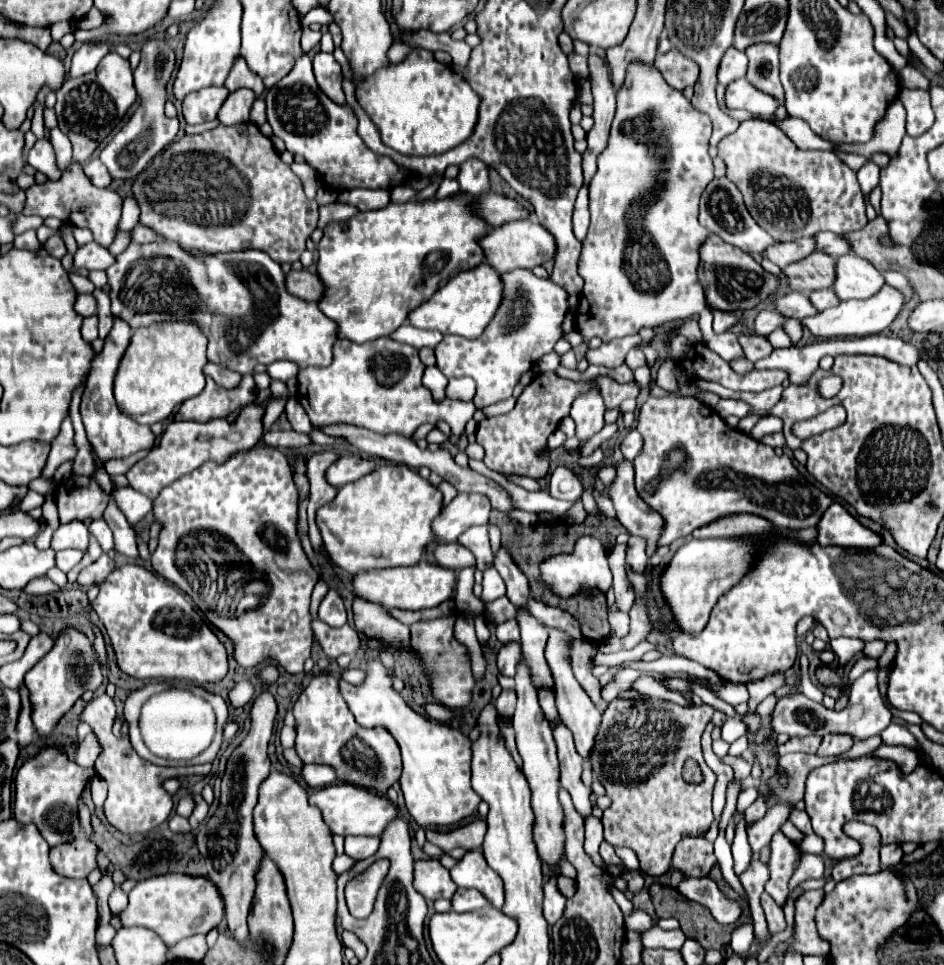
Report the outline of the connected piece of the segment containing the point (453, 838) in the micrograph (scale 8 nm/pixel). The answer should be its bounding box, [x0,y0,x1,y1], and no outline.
[450,820,486,850]

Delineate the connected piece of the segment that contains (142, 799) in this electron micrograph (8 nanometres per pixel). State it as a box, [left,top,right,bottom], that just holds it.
[80,694,204,834]

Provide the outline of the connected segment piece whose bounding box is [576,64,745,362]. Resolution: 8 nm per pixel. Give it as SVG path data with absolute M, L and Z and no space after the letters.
M632 64L628 68L626 82L618 90L618 110L612 122L610 144L598 156L598 172L588 186L592 220L588 234L582 240L578 260L584 290L576 308L576 330L582 334L584 344L592 338L608 342L638 334L642 328L656 328L668 322L682 322L699 316L703 343L727 362L745 357L736 335L714 333L713 315L706 306L702 286L696 278L698 248L708 236L708 230L698 222L698 200L706 184L714 178L712 158L708 156L710 132L712 126L708 116L694 110L682 92L670 88L654 66Z

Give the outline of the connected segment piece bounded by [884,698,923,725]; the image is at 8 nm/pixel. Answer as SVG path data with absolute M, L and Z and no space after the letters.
M886 698L884 700L884 704L886 704L886 706L892 712L893 717L899 718L908 724L915 724L915 725L921 725L922 724L923 720L915 712L896 710L896 708L894 708L890 704L888 698Z

